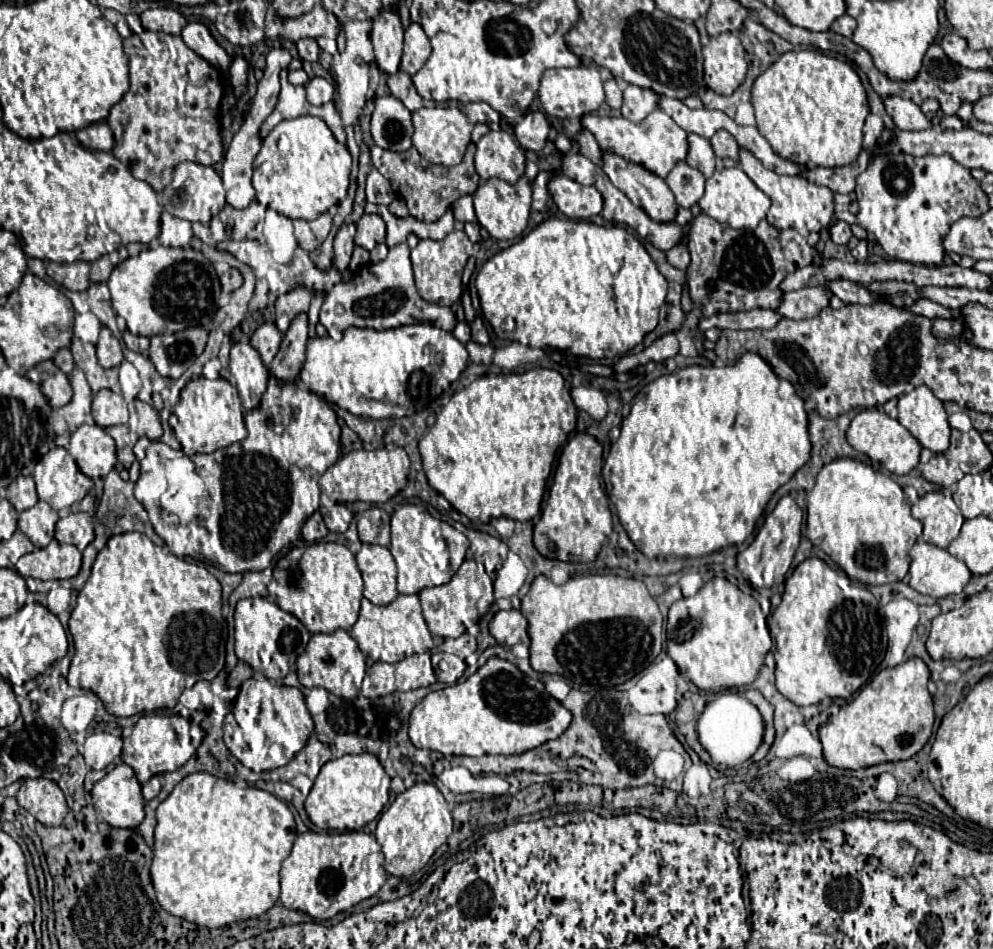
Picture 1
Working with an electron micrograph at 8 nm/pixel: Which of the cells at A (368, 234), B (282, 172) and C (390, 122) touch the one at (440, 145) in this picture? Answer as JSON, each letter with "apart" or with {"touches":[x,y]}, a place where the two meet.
{"A":"apart","B":"apart","C":{"touches":[413,129]}}

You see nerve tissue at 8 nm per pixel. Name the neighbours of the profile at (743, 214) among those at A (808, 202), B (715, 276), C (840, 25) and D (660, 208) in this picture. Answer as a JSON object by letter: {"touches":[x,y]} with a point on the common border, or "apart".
{"A":{"touches":[757,187]},"B":{"touches":[729,226]},"C":"apart","D":"apart"}

